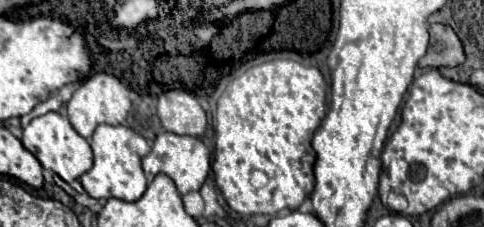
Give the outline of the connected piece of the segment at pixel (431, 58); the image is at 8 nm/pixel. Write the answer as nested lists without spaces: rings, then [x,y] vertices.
[[[431,24],[429,26],[431,42],[427,54],[419,60],[421,68],[441,68],[441,66],[459,66],[465,62],[463,44],[453,32],[451,26]]]

